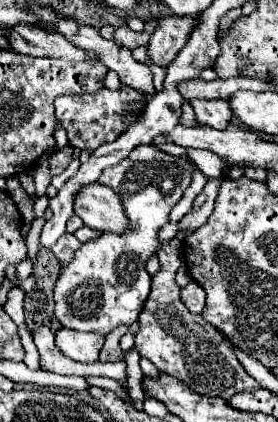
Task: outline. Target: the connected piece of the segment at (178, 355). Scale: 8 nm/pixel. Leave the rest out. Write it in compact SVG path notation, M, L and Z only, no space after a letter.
M173 237L165 241L157 251L161 269L151 279L151 293L139 315L139 331L135 333L135 349L141 357L147 357L161 373L171 375L193 391L209 397L231 399L231 395L257 389L259 383L247 375L243 365L237 361L233 347L223 339L221 331L205 321L201 315L191 313L181 301L181 289L175 283L175 273L183 267L183 241Z

